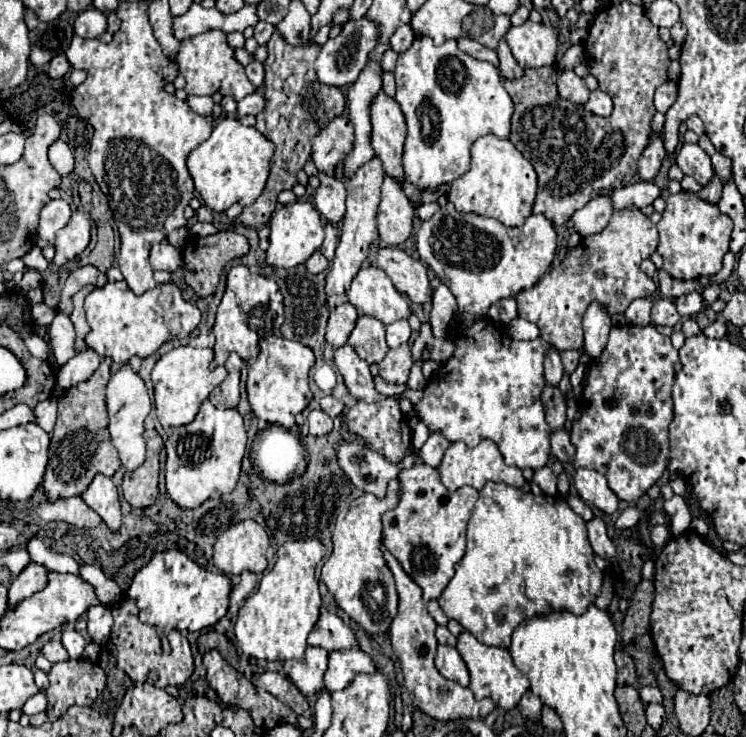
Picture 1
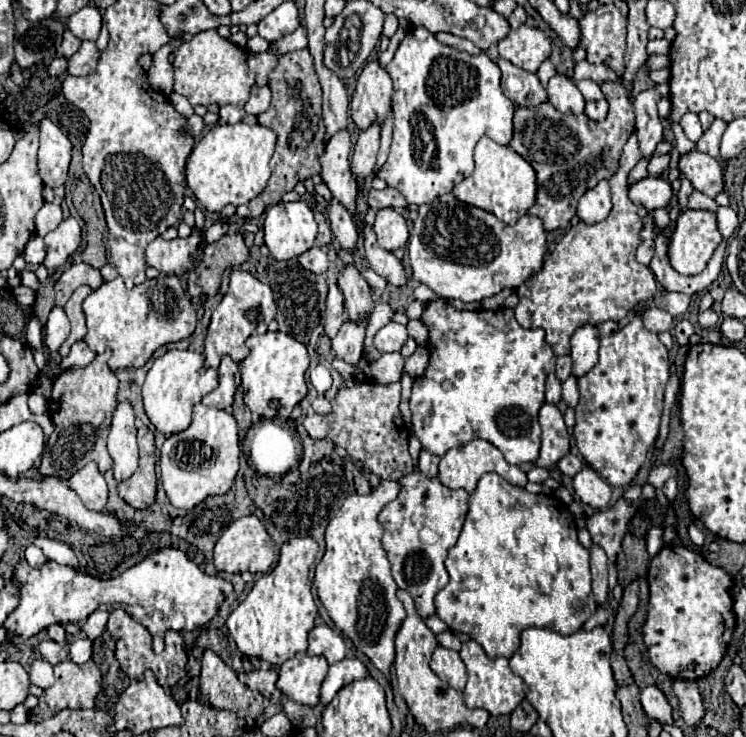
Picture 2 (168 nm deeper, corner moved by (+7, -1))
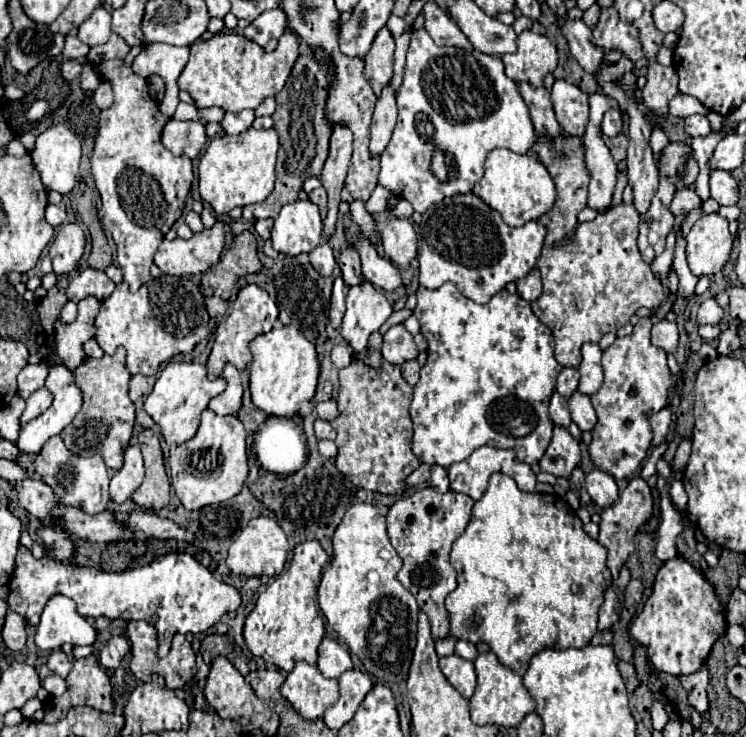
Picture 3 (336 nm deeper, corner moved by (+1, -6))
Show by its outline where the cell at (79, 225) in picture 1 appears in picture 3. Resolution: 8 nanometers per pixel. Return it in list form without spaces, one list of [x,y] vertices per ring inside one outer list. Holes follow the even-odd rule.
[[[65,223],[57,229],[51,243],[49,255],[53,261],[53,271],[57,275],[69,275],[77,269],[77,263],[85,249],[85,233],[77,223]]]

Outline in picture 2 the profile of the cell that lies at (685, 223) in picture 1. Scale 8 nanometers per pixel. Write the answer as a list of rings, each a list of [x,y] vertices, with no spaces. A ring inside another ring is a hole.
[[[685,210],[677,218],[675,228],[667,226],[663,232],[665,232],[667,240],[669,240],[669,248],[667,248],[669,262],[671,262],[673,270],[677,270],[679,274],[699,274],[699,272],[703,272],[709,258],[713,256],[715,248],[723,240],[719,230],[717,230],[715,214],[707,212],[707,210]]]

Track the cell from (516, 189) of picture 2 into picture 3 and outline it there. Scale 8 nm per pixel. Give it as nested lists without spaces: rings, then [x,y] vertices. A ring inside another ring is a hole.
[[[493,149],[485,161],[485,175],[473,189],[491,209],[499,211],[509,227],[521,227],[553,209],[555,183],[547,167],[535,155],[519,155],[509,149]]]

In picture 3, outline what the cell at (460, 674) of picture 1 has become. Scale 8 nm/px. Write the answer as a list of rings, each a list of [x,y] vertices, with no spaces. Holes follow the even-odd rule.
[[[449,655],[439,659],[439,669],[441,673],[447,677],[447,681],[463,695],[463,697],[471,697],[477,685],[477,677],[475,677],[475,667],[471,661],[459,657],[459,655]]]

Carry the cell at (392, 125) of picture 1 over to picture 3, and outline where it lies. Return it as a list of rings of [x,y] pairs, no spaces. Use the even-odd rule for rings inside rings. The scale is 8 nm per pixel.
[[[387,27],[379,29],[369,53],[365,55],[365,69],[363,75],[371,83],[375,95],[387,85],[393,77],[393,49],[395,49],[395,39]]]

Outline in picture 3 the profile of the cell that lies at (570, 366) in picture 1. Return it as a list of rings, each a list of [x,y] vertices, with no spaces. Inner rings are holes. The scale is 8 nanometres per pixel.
[[[565,367],[557,377],[557,393],[565,399],[569,399],[579,385],[579,371],[573,367]]]

